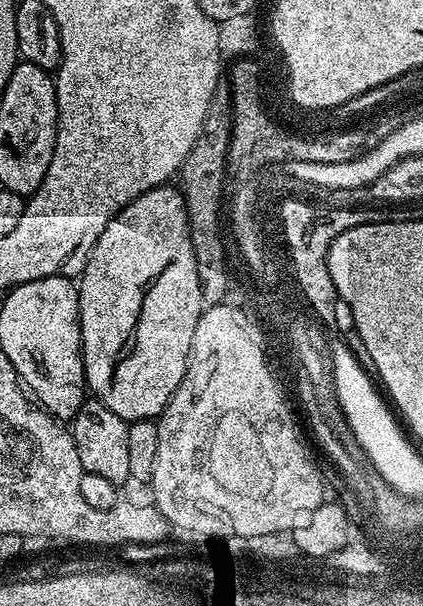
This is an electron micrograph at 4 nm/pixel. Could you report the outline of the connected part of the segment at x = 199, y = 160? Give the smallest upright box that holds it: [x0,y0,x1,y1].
[178,86,231,306]

